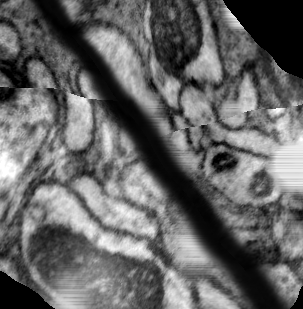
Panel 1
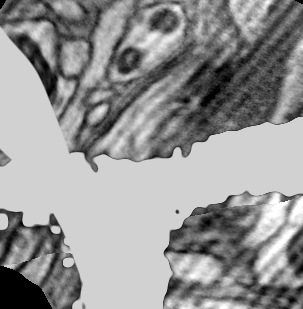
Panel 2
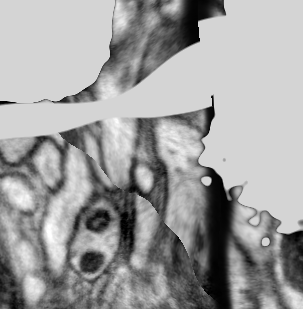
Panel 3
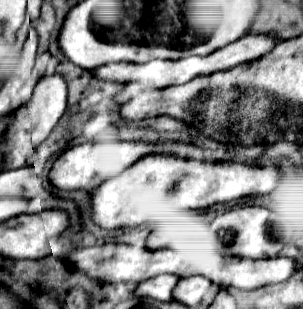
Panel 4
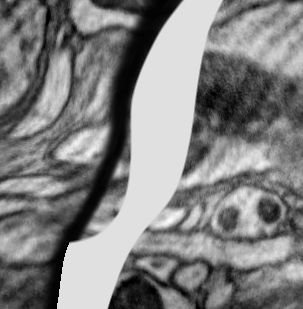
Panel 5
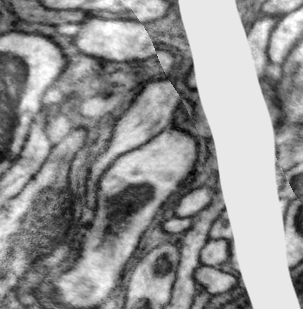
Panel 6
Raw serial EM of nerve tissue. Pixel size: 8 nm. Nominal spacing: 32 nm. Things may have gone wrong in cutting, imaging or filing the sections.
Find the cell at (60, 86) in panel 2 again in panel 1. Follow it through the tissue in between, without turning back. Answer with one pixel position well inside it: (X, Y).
(167, 86)

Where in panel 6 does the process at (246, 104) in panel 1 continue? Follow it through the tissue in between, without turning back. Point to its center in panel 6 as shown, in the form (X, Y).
(215, 280)

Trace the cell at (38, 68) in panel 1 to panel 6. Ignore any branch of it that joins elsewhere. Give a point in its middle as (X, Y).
(125, 40)

